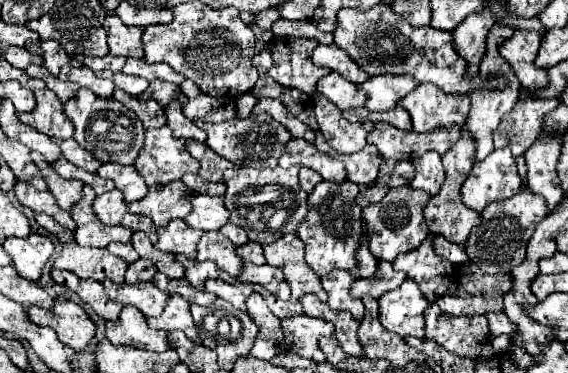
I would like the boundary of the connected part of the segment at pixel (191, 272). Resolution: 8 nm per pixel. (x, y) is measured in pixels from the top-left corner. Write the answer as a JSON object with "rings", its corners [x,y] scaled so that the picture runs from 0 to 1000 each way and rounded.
{"rings":[[[312,686],[312,697],[326,713],[326,745],[336,756],[336,767],[350,777],[357,777],[361,751],[386,740],[379,702],[347,702],[347,697],[329,697],[326,686]]]}

